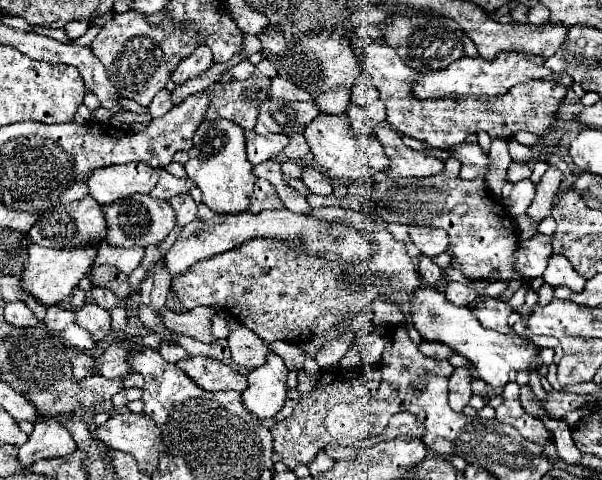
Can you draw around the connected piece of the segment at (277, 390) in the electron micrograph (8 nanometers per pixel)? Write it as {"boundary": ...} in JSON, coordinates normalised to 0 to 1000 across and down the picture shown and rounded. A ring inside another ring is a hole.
{"boundary":[[[455,733],[442,742],[442,754],[422,767],[412,783],[415,808],[402,817],[405,846],[429,871],[452,871],[468,854],[475,833],[475,763]]]}

